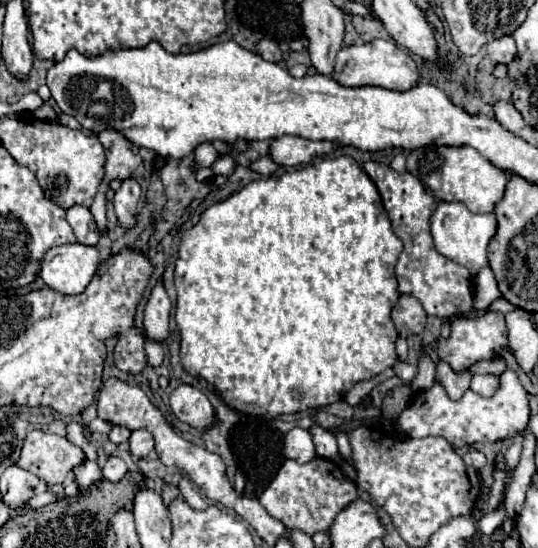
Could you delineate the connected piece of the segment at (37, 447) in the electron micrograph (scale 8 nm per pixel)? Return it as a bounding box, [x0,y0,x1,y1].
[18,431,84,485]

